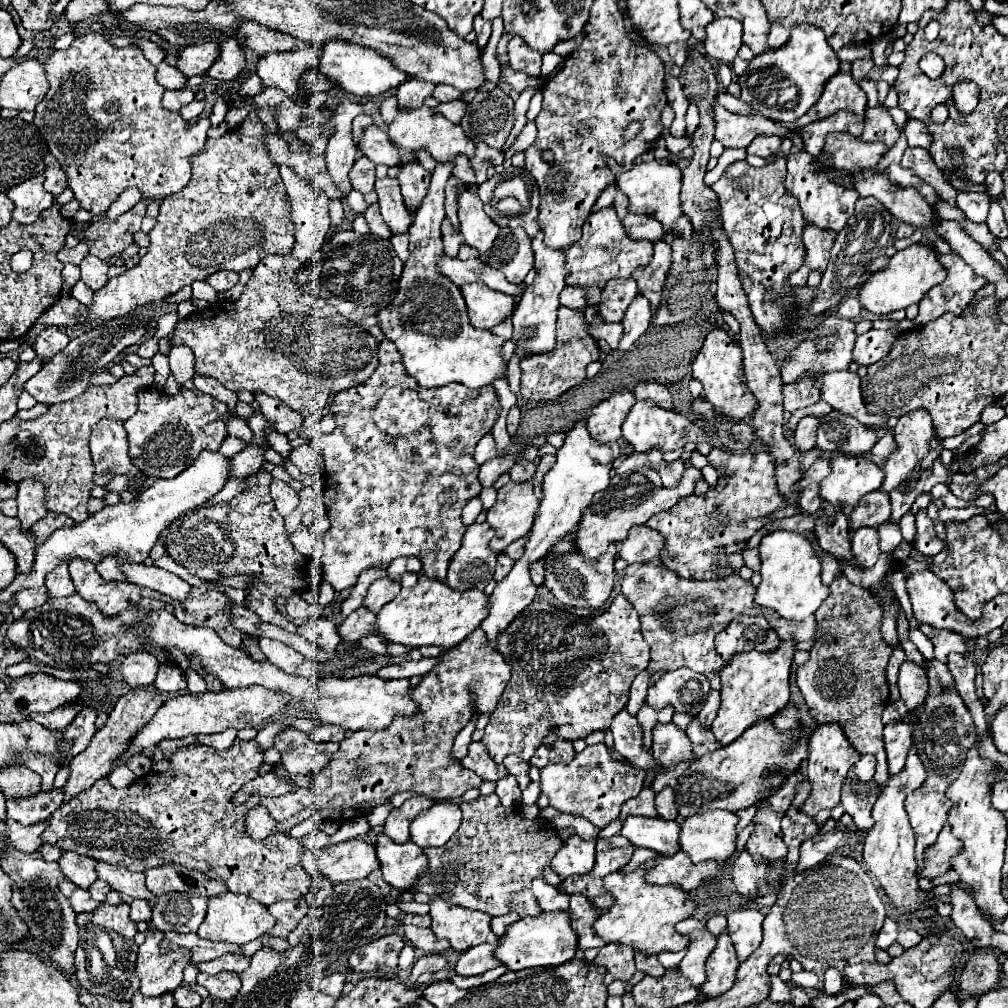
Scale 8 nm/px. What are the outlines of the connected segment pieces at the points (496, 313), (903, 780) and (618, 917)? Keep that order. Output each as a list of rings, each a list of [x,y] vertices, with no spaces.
[[[472,282],[464,284],[460,288],[464,302],[468,306],[470,322],[476,328],[490,330],[492,326],[500,324],[514,308],[514,300],[508,294],[496,292],[488,288],[484,282]]]
[[[912,746],[902,772],[890,776],[888,782],[884,784],[884,792],[880,794],[880,798],[872,810],[874,826],[870,828],[870,832],[864,840],[864,862],[866,862],[868,870],[880,880],[890,902],[896,904],[898,908],[914,908],[914,906],[920,906],[926,900],[930,900],[928,894],[924,890],[920,890],[920,886],[918,886],[918,876],[916,876],[918,868],[916,868],[916,858],[914,858],[916,834],[914,834],[914,830],[908,822],[908,814],[904,810],[906,796],[910,792],[918,790],[924,784],[924,780],[926,780],[926,770],[918,758],[916,746]]]
[[[648,860],[634,872],[628,872],[628,874],[612,872],[604,878],[604,886],[608,892],[616,896],[616,904],[608,912],[604,912],[600,920],[596,920],[594,930],[606,942],[628,944],[632,948],[640,948],[646,954],[660,954],[662,950],[668,950],[668,952],[684,950],[688,946],[686,936],[678,934],[674,924],[690,918],[698,908],[698,904],[694,902],[694,898],[690,898],[690,892],[686,892],[676,884],[656,886],[646,882],[644,874],[652,866],[654,866],[652,860]]]

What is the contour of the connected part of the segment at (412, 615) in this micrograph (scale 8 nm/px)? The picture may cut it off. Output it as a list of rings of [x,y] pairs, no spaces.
[[[408,572],[402,576],[400,594],[382,608],[376,616],[378,632],[382,632],[388,642],[406,644],[412,648],[420,646],[442,646],[452,648],[460,644],[470,632],[474,632],[480,622],[488,616],[488,596],[476,588],[464,592],[450,588],[446,582],[432,580],[422,572]]]

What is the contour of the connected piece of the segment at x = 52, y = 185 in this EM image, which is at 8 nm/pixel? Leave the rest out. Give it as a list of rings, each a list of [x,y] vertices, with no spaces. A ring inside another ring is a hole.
[[[52,154],[46,156],[46,166],[48,166],[48,168],[46,168],[46,172],[44,172],[44,176],[46,176],[44,188],[46,188],[50,194],[58,196],[62,190],[68,188],[68,176],[66,176],[66,172],[62,170],[60,162],[58,162]]]

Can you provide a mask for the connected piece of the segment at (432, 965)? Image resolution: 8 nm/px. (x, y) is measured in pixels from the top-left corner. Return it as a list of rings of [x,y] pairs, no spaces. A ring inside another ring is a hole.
[[[430,954],[430,956],[422,956],[416,960],[416,964],[413,965],[410,981],[416,982],[418,976],[422,972],[438,972],[446,966],[446,958],[442,954]]]

